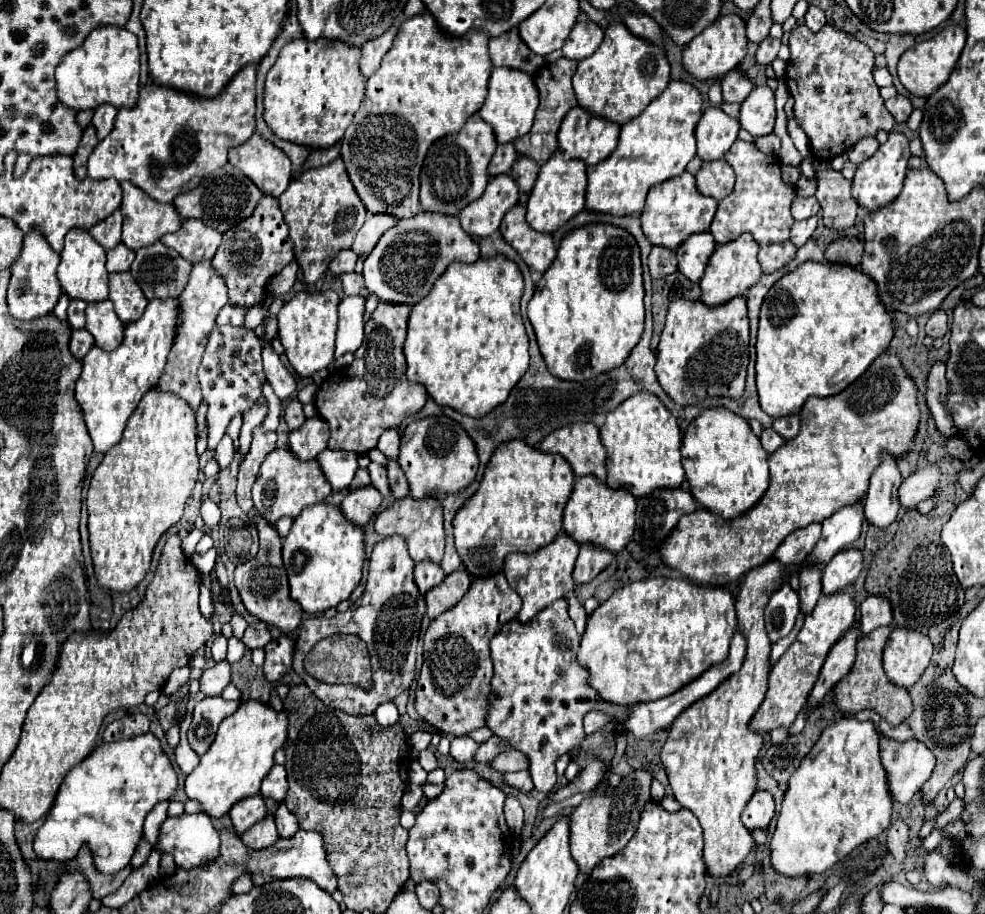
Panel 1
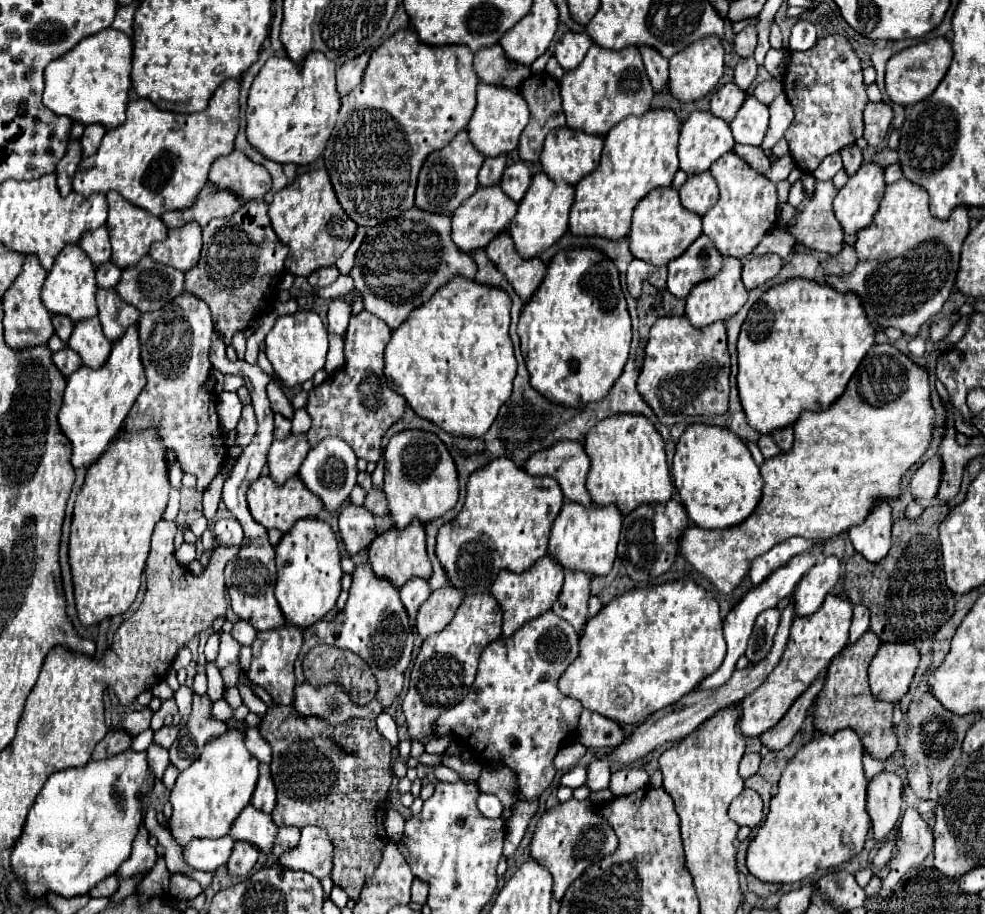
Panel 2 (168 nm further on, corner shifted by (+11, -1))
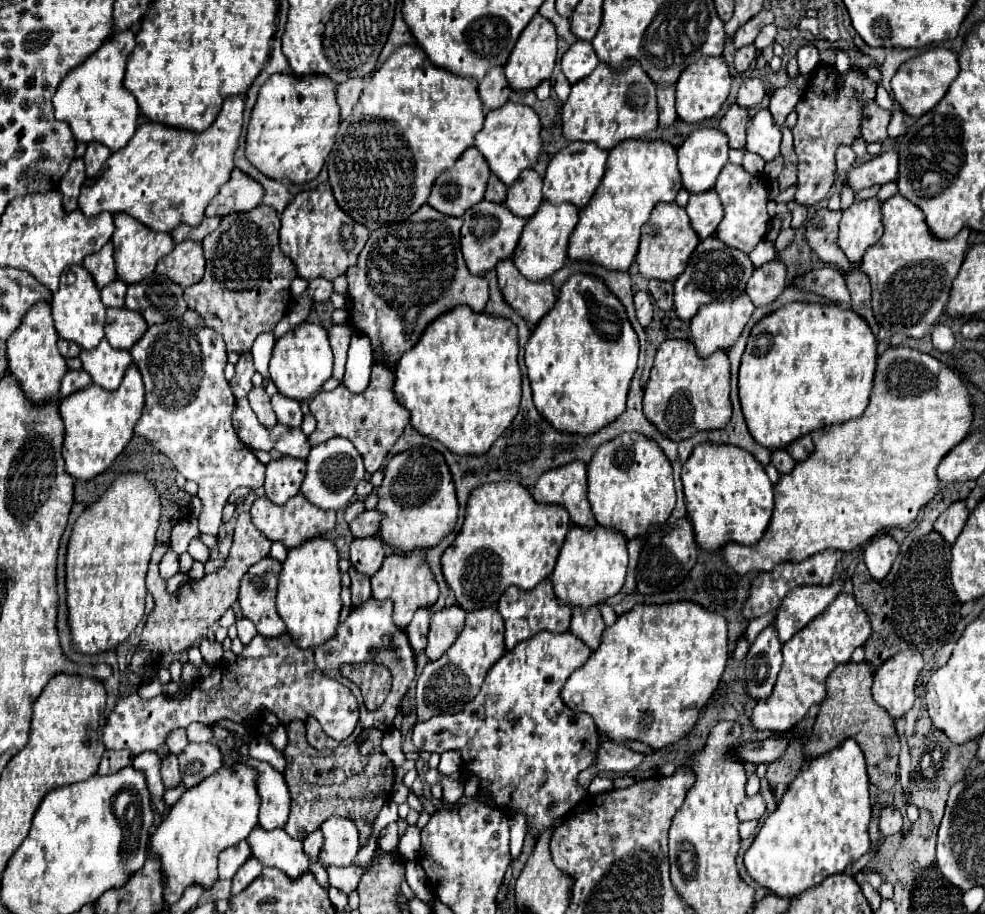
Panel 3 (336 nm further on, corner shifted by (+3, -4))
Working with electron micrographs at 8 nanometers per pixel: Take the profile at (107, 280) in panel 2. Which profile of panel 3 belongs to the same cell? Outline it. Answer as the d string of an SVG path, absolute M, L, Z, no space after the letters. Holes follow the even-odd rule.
M114 280L106 288L102 288L102 302L106 308L122 308L126 296L126 284L122 280Z

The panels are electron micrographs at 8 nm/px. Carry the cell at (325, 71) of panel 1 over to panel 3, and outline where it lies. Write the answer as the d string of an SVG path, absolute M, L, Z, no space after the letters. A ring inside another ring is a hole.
M274 74L260 88L256 106L252 110L252 118L250 118L248 134L246 134L246 158L272 180L306 184L320 174L326 162L326 156L332 150L338 126L340 126L340 108L336 104L336 84L330 78L326 76L298 78L294 74L290 76Z

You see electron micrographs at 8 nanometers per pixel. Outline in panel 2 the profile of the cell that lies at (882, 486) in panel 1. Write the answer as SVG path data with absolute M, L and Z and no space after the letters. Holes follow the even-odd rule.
M874 501L866 519L850 529L854 549L868 561L880 561L890 549L890 527L892 515L888 501Z

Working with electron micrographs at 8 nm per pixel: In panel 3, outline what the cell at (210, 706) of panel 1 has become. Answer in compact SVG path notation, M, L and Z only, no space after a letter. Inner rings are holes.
M190 742L178 758L180 758L182 784L186 788L194 788L206 776L212 776L214 772L218 772L218 768L222 768L222 754L210 742L206 744Z

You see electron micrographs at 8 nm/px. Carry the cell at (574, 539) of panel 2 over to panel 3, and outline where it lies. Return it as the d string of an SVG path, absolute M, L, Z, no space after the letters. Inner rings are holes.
M572 524L564 540L564 546L560 550L556 568L550 576L556 600L560 600L560 604L580 610L604 604L608 598L620 592L626 580L626 568L628 568L628 550L626 550L626 538L620 532L602 526L596 526L592 530L582 530Z

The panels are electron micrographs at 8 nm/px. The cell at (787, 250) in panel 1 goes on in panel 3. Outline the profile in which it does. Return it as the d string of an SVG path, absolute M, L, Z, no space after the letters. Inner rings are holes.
M772 260L754 270L750 276L746 294L754 306L768 306L774 302L786 286L786 266L780 260Z

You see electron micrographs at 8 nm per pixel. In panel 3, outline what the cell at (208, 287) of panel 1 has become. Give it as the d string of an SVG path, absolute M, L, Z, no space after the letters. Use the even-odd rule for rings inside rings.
M186 310L184 316L168 324L150 326L130 354L146 386L144 412L134 432L166 454L184 478L198 484L196 496L202 502L198 530L200 534L216 536L228 496L238 486L260 488L266 470L252 450L238 440L232 426L236 398L224 378L224 340L218 332L206 328L204 320L194 310Z

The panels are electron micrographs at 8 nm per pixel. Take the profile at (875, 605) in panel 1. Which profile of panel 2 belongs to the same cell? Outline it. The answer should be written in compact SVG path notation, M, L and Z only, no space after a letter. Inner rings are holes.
M854 605L854 617L850 625L850 643L856 643L870 627L870 611L864 605Z

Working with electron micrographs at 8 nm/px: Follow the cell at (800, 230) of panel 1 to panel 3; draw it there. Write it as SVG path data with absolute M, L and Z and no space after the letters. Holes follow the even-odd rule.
M762 240L762 242L750 252L750 260L754 262L756 268L762 266L762 264L766 264L766 262L770 262L770 260L774 260L774 258L776 258L776 250L774 250L774 242L770 242L770 240Z

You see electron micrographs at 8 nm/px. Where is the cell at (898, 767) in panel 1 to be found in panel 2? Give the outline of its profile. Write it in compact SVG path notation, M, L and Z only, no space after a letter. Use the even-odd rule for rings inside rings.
M882 771L868 783L868 815L876 839L884 839L900 819L902 779L896 773Z

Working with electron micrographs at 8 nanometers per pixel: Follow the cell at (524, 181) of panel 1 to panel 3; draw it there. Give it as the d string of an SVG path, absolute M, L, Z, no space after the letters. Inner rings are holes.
M524 170L508 188L506 208L520 218L530 218L542 204L542 176L536 170Z

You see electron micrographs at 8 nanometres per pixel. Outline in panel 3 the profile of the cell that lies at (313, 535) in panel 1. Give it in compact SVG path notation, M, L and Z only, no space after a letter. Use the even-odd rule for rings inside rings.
M324 538L308 540L306 544L288 552L282 564L280 584L278 584L278 614L286 624L286 632L294 638L302 650L316 648L330 640L336 632L340 618L340 570L338 570L338 550L332 542Z

